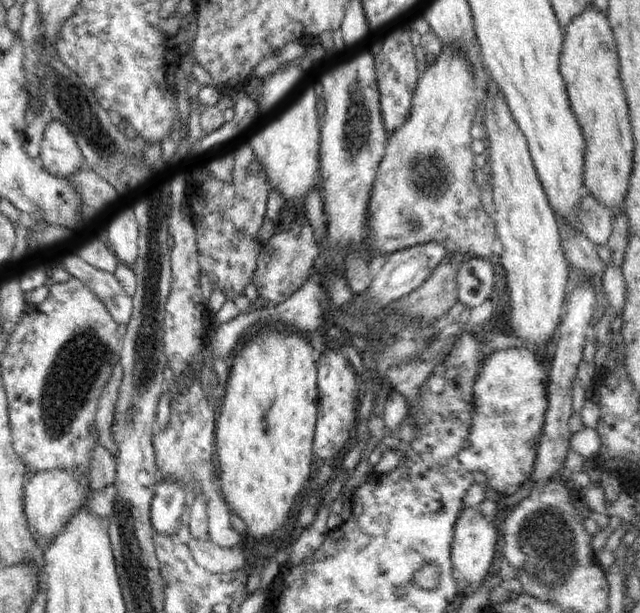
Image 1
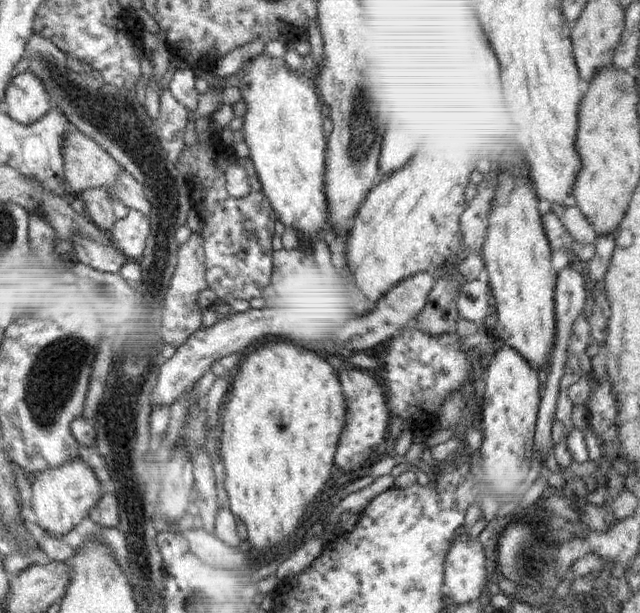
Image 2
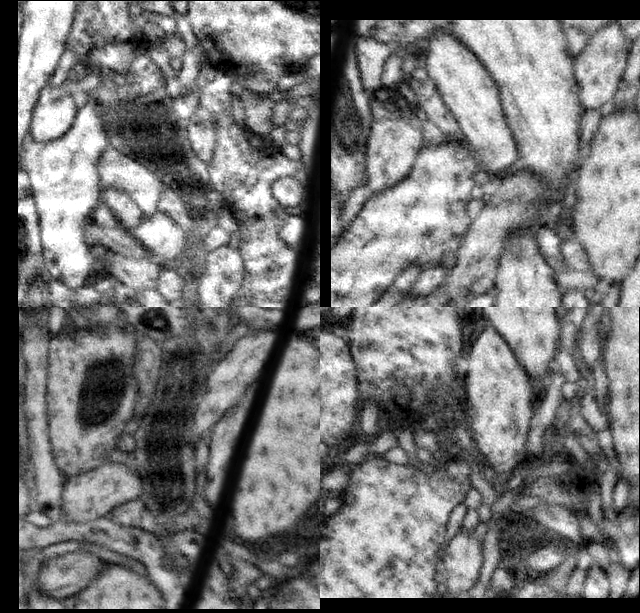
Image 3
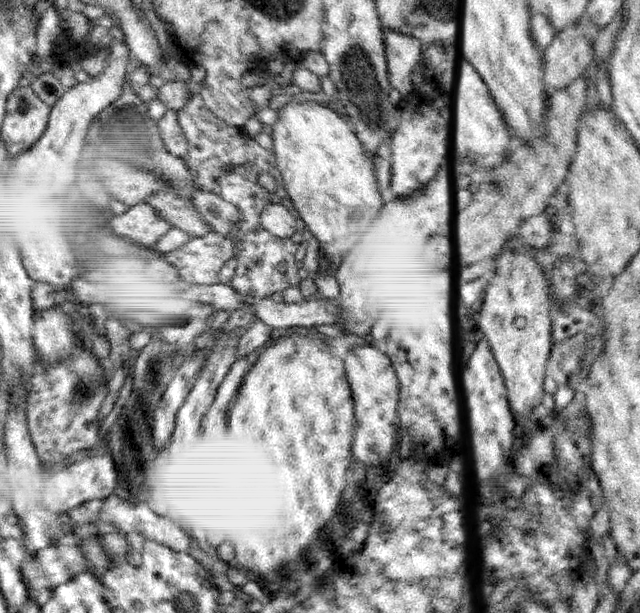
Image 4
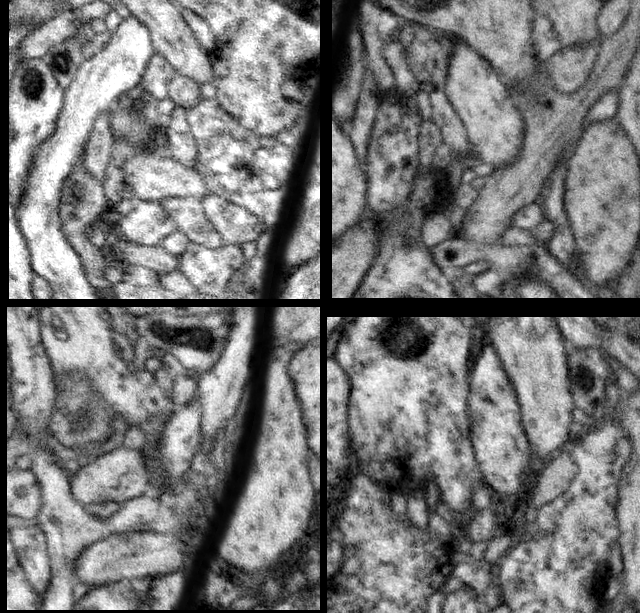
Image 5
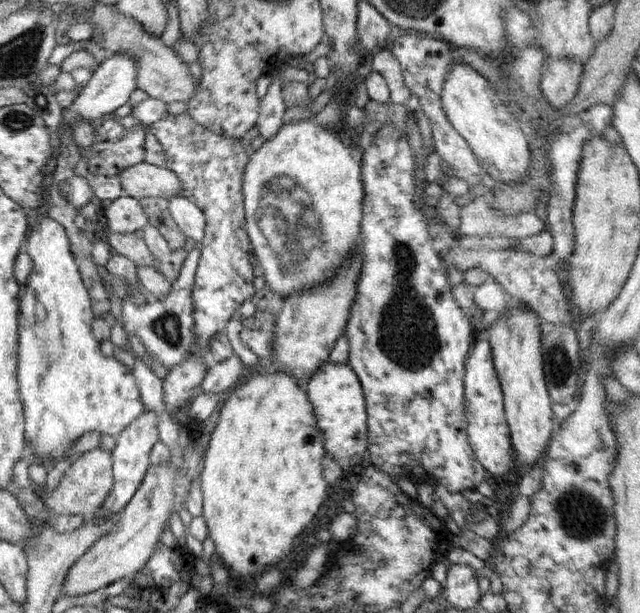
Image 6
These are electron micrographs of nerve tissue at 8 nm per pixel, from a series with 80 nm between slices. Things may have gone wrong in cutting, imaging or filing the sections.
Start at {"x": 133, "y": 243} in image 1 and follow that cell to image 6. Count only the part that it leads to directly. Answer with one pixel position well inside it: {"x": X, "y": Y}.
{"x": 127, "y": 216}

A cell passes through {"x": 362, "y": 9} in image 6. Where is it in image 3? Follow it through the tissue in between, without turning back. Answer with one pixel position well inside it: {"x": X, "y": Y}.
{"x": 372, "y": 54}

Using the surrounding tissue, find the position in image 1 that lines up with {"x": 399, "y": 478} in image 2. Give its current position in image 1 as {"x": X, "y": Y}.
{"x": 379, "y": 466}

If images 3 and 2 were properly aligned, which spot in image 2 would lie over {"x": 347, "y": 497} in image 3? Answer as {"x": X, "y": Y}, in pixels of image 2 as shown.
{"x": 357, "y": 519}

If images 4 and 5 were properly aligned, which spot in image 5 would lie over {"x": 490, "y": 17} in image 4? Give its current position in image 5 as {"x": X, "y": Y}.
{"x": 498, "y": 8}

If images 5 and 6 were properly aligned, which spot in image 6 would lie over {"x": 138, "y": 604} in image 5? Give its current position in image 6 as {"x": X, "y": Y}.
{"x": 104, "y": 612}

